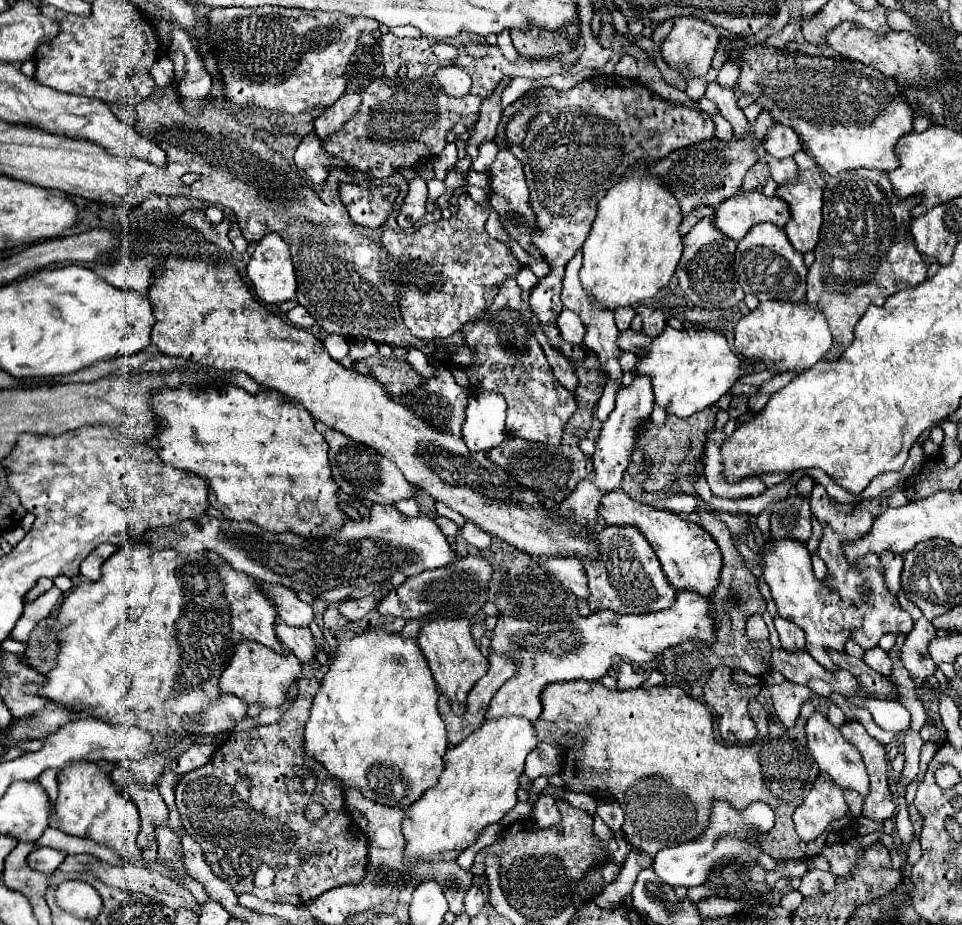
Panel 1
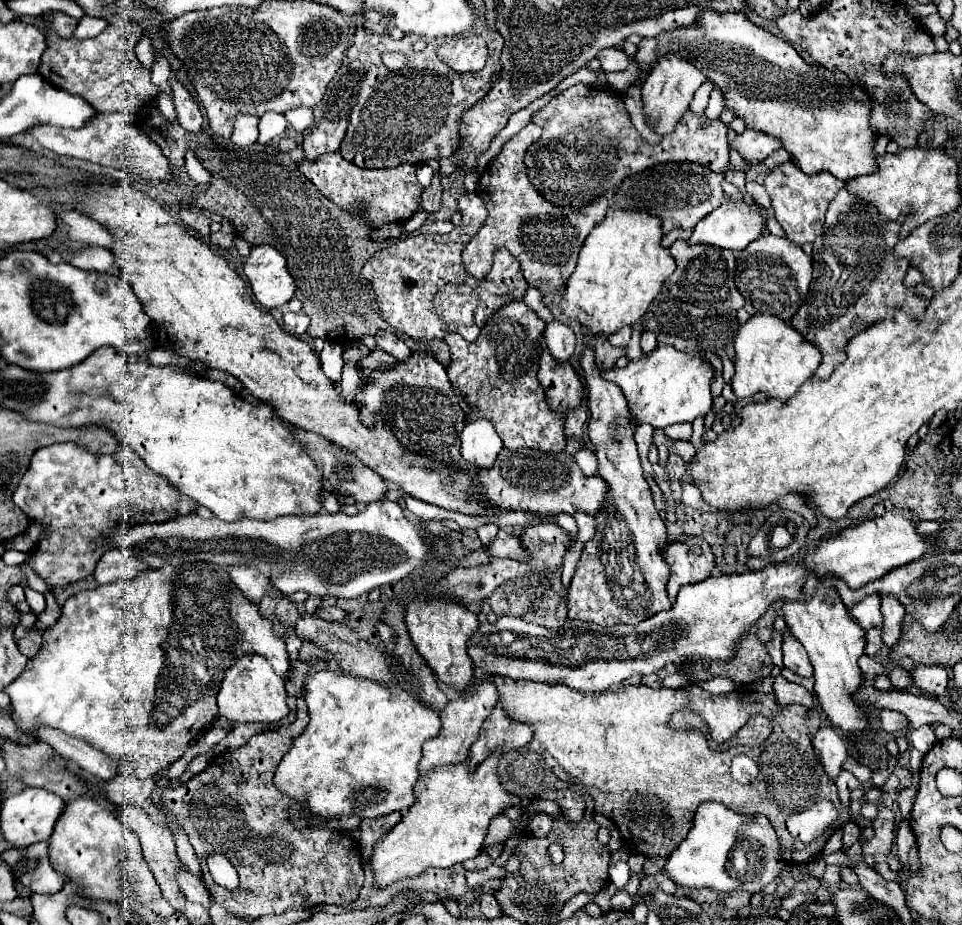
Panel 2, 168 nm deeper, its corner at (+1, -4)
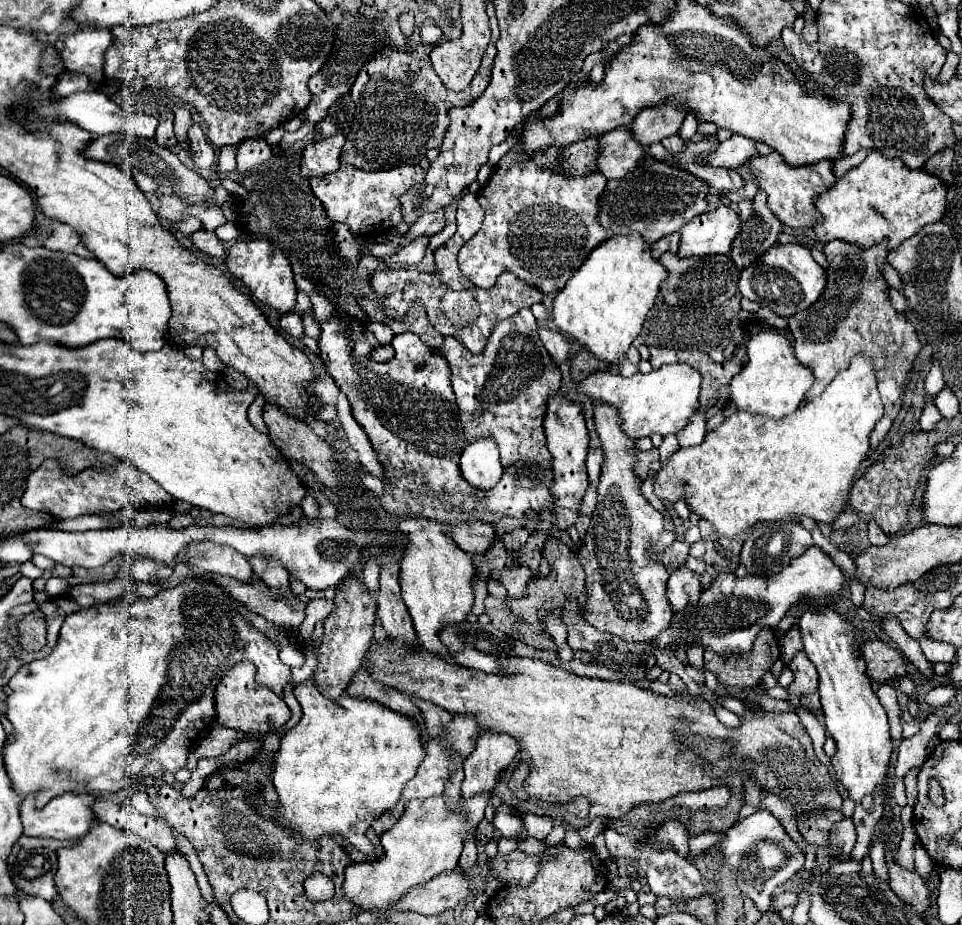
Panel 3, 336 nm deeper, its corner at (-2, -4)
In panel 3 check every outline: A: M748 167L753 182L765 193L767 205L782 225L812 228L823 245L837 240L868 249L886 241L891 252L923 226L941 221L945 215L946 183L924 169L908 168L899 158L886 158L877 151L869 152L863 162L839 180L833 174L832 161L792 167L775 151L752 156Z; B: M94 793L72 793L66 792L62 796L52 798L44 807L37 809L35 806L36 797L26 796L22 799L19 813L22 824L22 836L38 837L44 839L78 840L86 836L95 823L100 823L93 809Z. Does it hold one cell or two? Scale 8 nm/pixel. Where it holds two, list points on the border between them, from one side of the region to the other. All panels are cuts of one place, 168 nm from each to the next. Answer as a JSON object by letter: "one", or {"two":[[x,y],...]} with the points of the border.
{"A":{"two":[[837,180],[813,200],[813,204],[820,216],[820,220],[813,228]]},"B":"one"}

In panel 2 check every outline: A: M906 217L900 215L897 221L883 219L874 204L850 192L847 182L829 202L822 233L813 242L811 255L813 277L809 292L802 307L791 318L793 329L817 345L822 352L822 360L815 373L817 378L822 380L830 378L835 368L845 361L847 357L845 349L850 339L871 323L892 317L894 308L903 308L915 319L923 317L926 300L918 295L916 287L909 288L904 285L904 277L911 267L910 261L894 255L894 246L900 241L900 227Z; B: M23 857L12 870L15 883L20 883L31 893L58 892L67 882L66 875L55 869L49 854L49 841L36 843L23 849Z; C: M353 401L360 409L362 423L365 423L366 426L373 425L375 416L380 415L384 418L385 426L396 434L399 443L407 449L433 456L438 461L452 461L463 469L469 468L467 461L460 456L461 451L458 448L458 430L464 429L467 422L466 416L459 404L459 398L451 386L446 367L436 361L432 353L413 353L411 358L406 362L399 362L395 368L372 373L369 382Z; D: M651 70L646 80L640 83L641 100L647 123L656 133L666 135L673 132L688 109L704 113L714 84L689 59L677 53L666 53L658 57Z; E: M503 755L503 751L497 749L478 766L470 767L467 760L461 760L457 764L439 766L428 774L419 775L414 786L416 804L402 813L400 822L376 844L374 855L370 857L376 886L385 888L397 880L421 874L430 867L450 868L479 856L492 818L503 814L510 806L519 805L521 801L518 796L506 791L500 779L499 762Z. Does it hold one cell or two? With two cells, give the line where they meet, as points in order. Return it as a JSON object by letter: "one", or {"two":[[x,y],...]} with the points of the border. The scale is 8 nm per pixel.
{"A":"one","B":"one","C":"one","D":{"two":[[706,78],[693,93],[689,108]]},"E":"one"}

